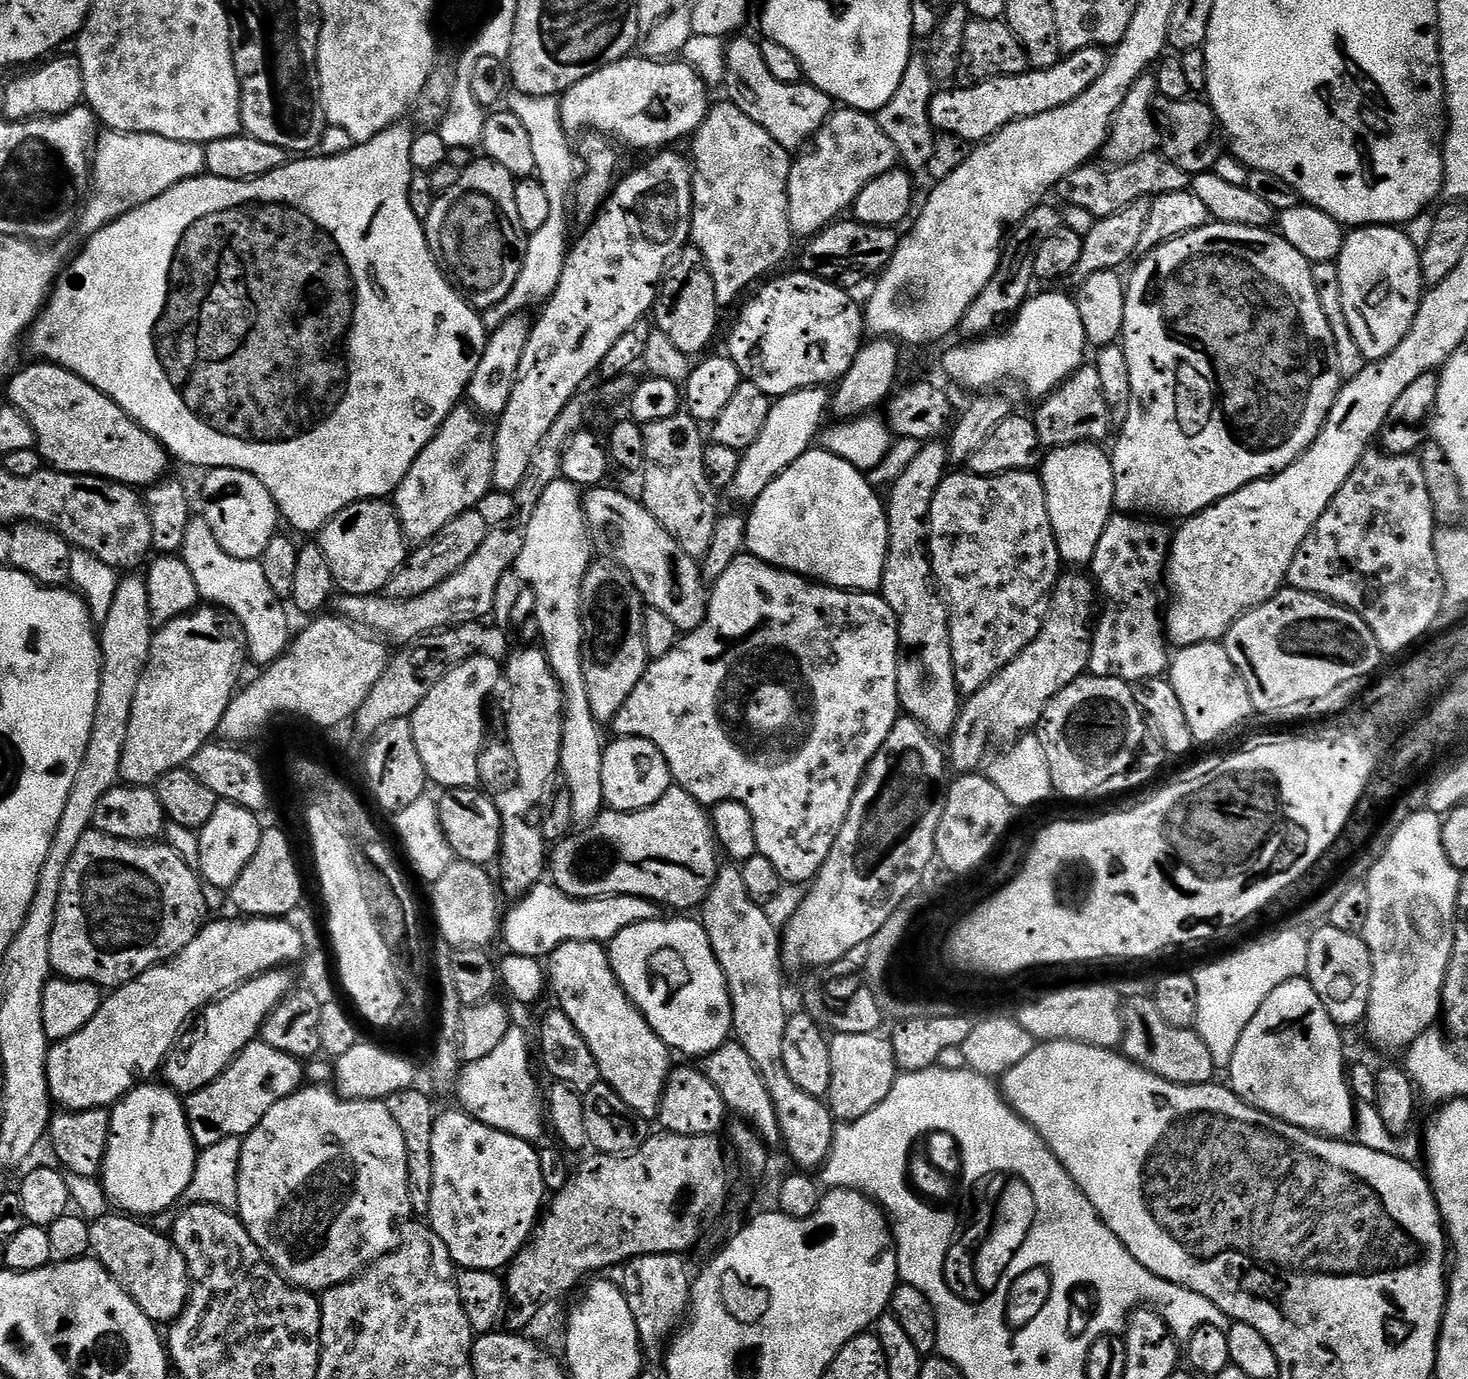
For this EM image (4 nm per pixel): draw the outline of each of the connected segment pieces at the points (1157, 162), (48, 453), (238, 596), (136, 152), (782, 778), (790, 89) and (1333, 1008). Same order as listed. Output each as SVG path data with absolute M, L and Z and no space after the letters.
M1159 151L1148 152L1129 164L1105 166L1103 163L1089 162L1066 174L1058 185L1058 193L1068 204L1089 212L1092 218L1113 216L1118 214L1128 204L1133 204L1145 198L1155 198L1162 194L1186 192L1190 188L1189 173L1184 172L1174 162L1161 156Z
M32 362L8 384L8 396L11 407L17 408L30 422L36 435L36 448L45 461L48 460L58 472L73 472L79 476L100 476L103 480L112 480L115 484L126 484L137 490L147 489L165 479L170 461L170 453L159 440L153 438L141 424L131 420L124 411L106 394L102 394L90 382L78 374L57 364Z
M194 518L186 526L186 538L182 538L178 555L186 562L186 566L190 566L190 574L194 574L201 601L220 610L225 608L244 627L244 632L248 635L246 652L247 655L248 652L252 655L254 663L267 666L287 652L290 643L289 609L282 597L270 590L270 582L266 582L266 574L263 573L259 560L234 558L226 554L226 550L218 546L214 530L210 530L210 526L202 518Z
M101 131L94 140L90 195L88 201L83 201L84 213L78 216L78 226L86 234L102 230L130 210L166 194L166 190L204 171L204 149L199 144L174 142L170 138L141 132Z
M742 554L734 558L726 574L722 574L711 585L704 621L677 642L668 654L649 663L638 686L634 686L634 694L626 698L626 706L618 710L610 728L620 738L637 736L654 742L654 746L658 746L666 758L675 787L686 790L698 803L711 806L721 804L723 800L733 800L746 806L754 822L757 853L770 858L770 863L774 870L778 870L785 885L807 885L815 881L816 875L827 865L840 828L846 822L850 802L854 802L854 794L859 790L874 754L882 750L882 742L886 742L890 730L894 730L894 722L902 715L898 698L899 657L900 635L896 615L883 595L832 588L829 584L821 584L796 572L787 572L785 568L775 568L754 555Z
M744 35L729 39L724 49L726 70L723 83L728 84L727 99L736 104L746 118L754 118L754 122L758 122L758 126L762 126L762 130L766 130L766 134L778 142L778 146L782 146L789 154L799 153L832 115L834 101L813 84L778 82L778 78L773 78L770 70L766 70L766 62L762 62L759 43Z
M1325 923L1311 929L1308 941L1308 971L1306 979L1314 986L1314 994L1322 998L1326 1014L1341 1029L1347 1030L1351 1024L1365 1023L1367 1004L1370 998L1372 966L1371 952L1367 949L1363 935L1338 930Z

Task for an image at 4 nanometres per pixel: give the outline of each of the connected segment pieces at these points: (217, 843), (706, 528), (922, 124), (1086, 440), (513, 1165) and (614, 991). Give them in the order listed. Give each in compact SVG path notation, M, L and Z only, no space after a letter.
M227 802L217 803L214 815L206 826L198 829L200 837L199 875L209 888L230 890L238 878L242 878L242 870L254 858L254 850L258 850L260 833L262 831L261 817L255 812L246 810L237 804Z
M677 414L666 418L662 422L643 425L644 445L646 454L644 455L644 466L642 477L644 476L644 496L642 503L644 508L654 514L658 526L686 550L686 554L702 558L710 548L710 538L714 538L718 511L716 512L717 489L713 488L710 478L706 478L706 466L704 465L704 446L706 436L699 432L701 429L688 428L689 421L683 415Z
M913 55L907 64L899 88L886 106L875 113L879 128L895 146L897 159L909 173L917 174L927 169L930 157L934 152L936 131L929 121L929 102L934 95L934 81L929 74L927 61L921 55Z
M1085 363L1068 377L1049 396L1043 397L1034 413L1038 438L1045 449L1061 448L1070 444L1100 444L1108 436L1108 428L1113 427L1112 415L1106 406L1106 394L1102 394L1095 363Z
M454 1108L441 1111L435 1120L431 1142L434 1194L430 1194L430 1210L426 1220L432 1232L438 1234L442 1242L446 1242L446 1250L450 1250L450 1258L457 1269L499 1273L507 1269L516 1259L516 1255L528 1245L528 1241L533 1239L545 1207L546 1189L539 1166L540 1153L533 1141L506 1134L502 1130L494 1130L474 1119L467 1121L468 1141L460 1144L460 1116L462 1117L461 1111Z
M562 942L546 957L546 980L550 985L550 992L556 995L559 1011L574 1022L574 1030L582 1034L586 1046L590 1046L590 1054L594 1054L594 1062L598 1062L598 1070L603 1083L608 1084L639 1116L652 1122L659 1117L660 1099L668 1081L668 1074L674 1067L673 1053L654 1034L650 1022L634 1006L634 1002L626 994L626 990L618 982L612 969L605 945L598 942Z

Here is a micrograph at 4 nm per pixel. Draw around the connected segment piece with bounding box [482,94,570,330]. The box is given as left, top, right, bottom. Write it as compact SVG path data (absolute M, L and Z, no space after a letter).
M512 94L507 97L506 108L507 111L513 112L518 118L518 122L522 122L522 126L526 129L526 134L530 134L530 146L534 149L534 166L536 167L534 176L535 179L539 180L542 190L546 190L546 198L550 201L550 218L546 218L546 223L537 232L531 233L528 236L528 245L524 251L524 261L520 267L518 278L510 290L510 294L506 294L506 298L494 305L493 308L483 309L484 326L489 330L502 326L502 322L506 322L511 316L528 310L524 308L530 307L531 304L540 306L552 297L554 290L558 286L558 278L562 278L562 270L564 269L564 263L568 257L570 247L570 236L568 240L568 212L570 216L568 140L570 140L570 136L560 124L560 101L554 96L522 96Z

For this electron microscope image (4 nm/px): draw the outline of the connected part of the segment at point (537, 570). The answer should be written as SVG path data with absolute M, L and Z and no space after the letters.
M563 478L550 482L534 506L526 538L518 554L514 571L536 595L534 625L540 631L539 643L552 673L562 689L564 722L560 726L559 771L570 786L570 802L574 806L576 824L587 826L606 805L602 794L602 758L606 740L600 737L602 725L590 710L586 698L586 678L582 674L582 622L580 621L580 591L582 578L593 563L594 548L590 543L588 523L584 521L584 502L577 485Z

